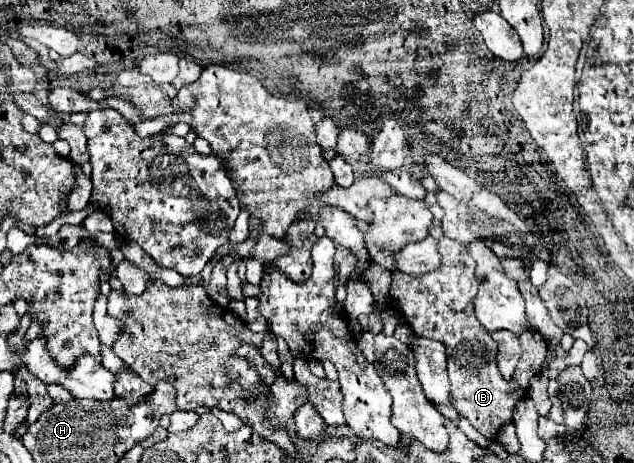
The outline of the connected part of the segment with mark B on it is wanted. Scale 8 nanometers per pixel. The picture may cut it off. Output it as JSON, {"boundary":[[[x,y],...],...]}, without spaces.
{"boundary":[[[443,236],[437,242],[437,248],[441,254],[439,270],[417,276],[395,272],[389,290],[389,300],[393,302],[393,308],[411,324],[417,336],[425,336],[445,344],[451,404],[461,416],[465,416],[471,422],[471,426],[477,432],[481,432],[487,438],[495,438],[499,428],[513,420],[515,404],[525,396],[529,380],[539,372],[545,360],[547,342],[541,338],[539,332],[523,332],[519,336],[519,364],[515,368],[513,378],[505,380],[497,370],[497,344],[475,316],[473,298],[479,288],[479,278],[475,276],[475,260],[469,256],[467,246],[447,236]]]}

